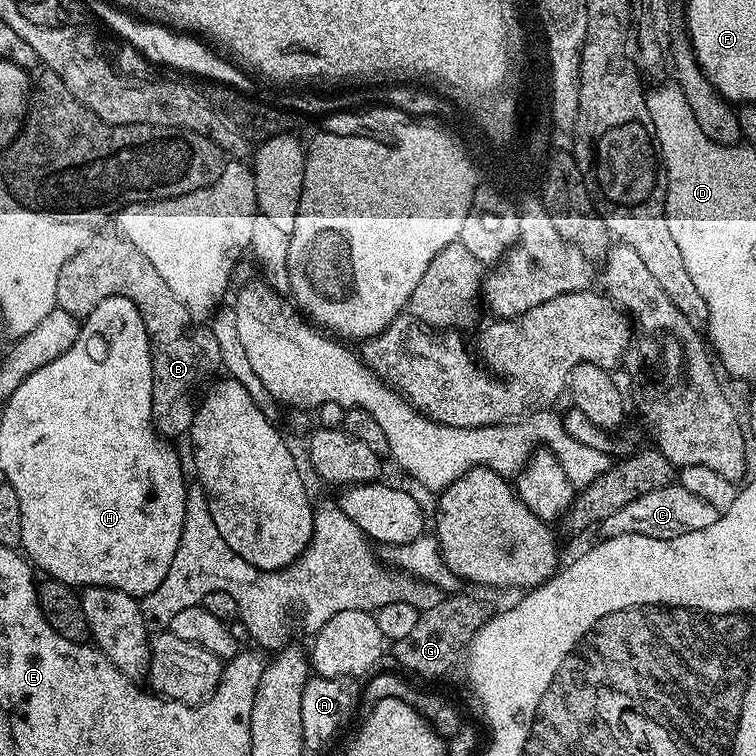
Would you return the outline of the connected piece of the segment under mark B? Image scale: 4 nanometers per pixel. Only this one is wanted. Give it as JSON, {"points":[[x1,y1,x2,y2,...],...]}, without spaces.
{"points":[[93,235,88,244,82,246,82,250,78,250,78,254,74,254,74,258,66,262,66,266,62,266,62,274,58,274,56,306,77,318,83,318,89,316,94,306,98,306,98,302,106,298,121,294,134,294,136,305,144,319,152,351,152,422,156,425,156,431,165,438,180,436,183,432,185,435,191,429,192,420,196,417,198,393,209,381,208,375,220,364,220,344,216,341,214,333,207,332,206,329,196,325,199,323,189,314,186,306,182,306,182,302,178,302,178,298,170,294,170,286,162,282,158,270,154,270,154,266,150,266,150,262,142,258,137,248,123,236,111,235]]}

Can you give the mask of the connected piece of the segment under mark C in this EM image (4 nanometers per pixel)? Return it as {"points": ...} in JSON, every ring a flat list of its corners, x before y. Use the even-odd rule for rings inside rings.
{"points":[[679,482,667,484,662,490,650,490,650,494,642,494,642,498,634,498,627,506,622,506,610,518,606,518,598,526,601,537,625,536,626,534,642,534,646,538,669,540,682,534,691,534,694,530,706,530,706,526,714,526,717,512,710,502,702,502,702,498,690,494]]}

